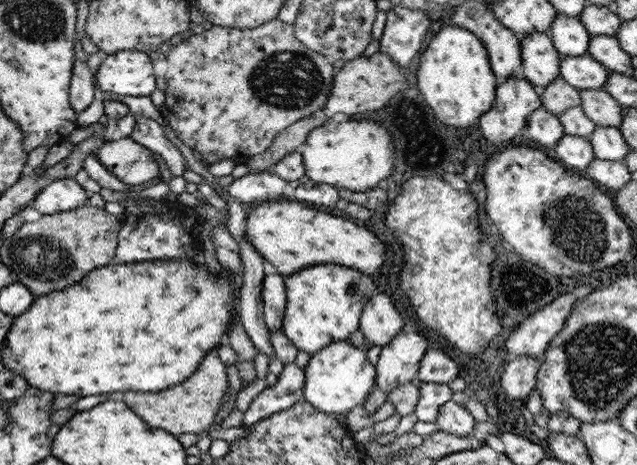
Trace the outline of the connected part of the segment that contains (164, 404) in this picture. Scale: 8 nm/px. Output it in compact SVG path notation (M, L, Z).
M215 351L205 353L199 361L195 373L191 373L179 385L173 385L157 392L123 393L122 402L143 420L149 427L164 429L167 433L179 436L181 433L203 434L213 425L213 417L219 411L221 397L227 389L226 366L221 363Z

